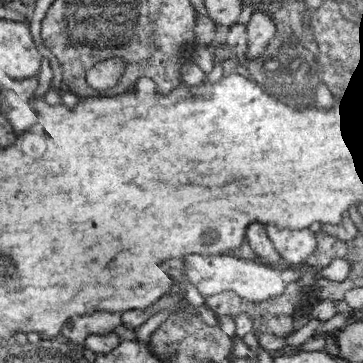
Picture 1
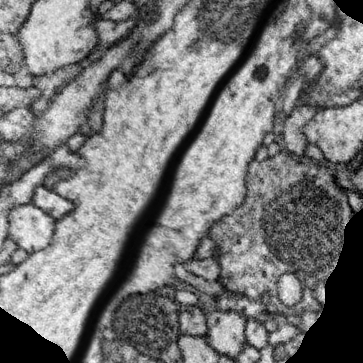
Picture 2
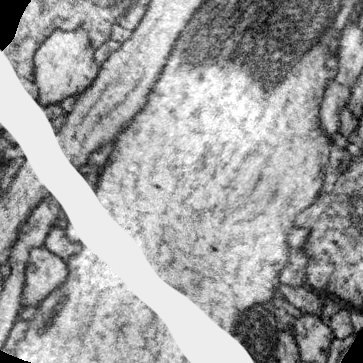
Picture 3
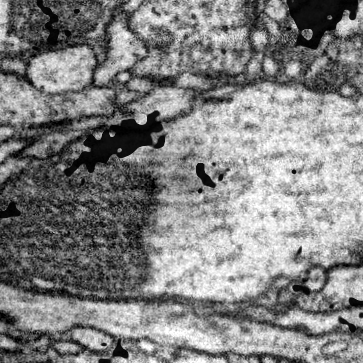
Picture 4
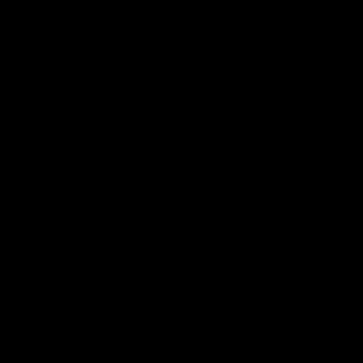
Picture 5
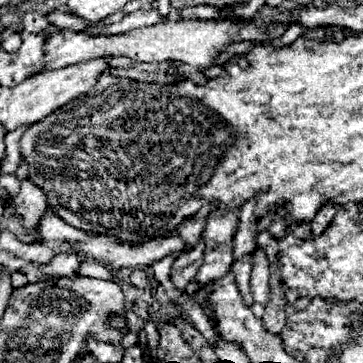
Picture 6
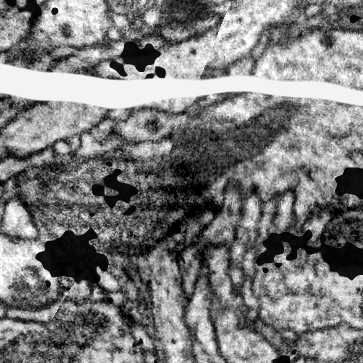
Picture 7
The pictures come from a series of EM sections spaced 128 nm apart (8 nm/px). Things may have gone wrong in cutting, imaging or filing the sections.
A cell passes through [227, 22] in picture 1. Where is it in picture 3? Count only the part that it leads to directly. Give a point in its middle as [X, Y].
[312, 338]

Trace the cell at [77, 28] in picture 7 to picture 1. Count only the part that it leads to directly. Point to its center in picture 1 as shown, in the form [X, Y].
[3, 45]

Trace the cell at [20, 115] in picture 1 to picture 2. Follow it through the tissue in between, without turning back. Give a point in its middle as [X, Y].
[294, 140]

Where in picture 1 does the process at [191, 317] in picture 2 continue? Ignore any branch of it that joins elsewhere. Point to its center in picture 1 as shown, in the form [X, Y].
[237, 39]

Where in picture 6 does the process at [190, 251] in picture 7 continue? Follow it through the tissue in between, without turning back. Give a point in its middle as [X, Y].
[183, 273]

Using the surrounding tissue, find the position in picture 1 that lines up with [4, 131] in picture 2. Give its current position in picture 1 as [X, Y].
[241, 327]

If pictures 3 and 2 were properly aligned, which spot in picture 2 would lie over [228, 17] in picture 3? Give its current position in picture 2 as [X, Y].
[213, 26]

